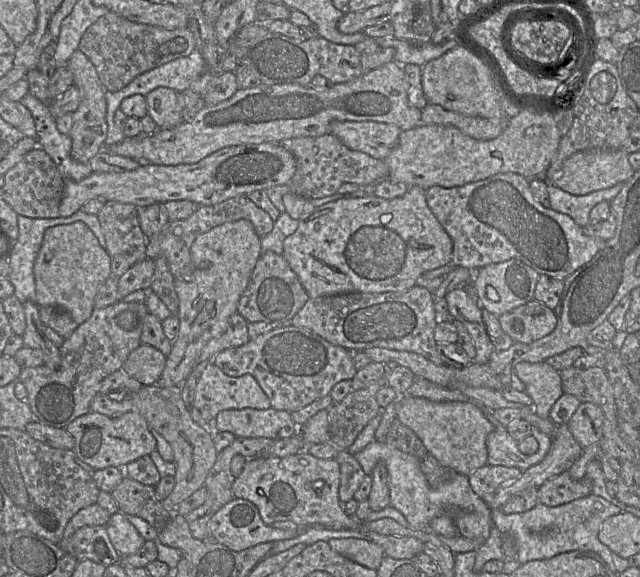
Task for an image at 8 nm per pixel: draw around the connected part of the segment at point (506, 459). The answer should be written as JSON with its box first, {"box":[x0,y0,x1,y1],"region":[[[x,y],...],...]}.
{"box":[478,404,537,467],"region":[[[478,404],[487,419],[493,424],[494,430],[487,436],[486,445],[489,465],[514,467],[515,461],[525,461],[537,453],[524,454],[518,447],[517,442],[508,434],[506,427],[493,415],[492,410],[484,405]]]}

